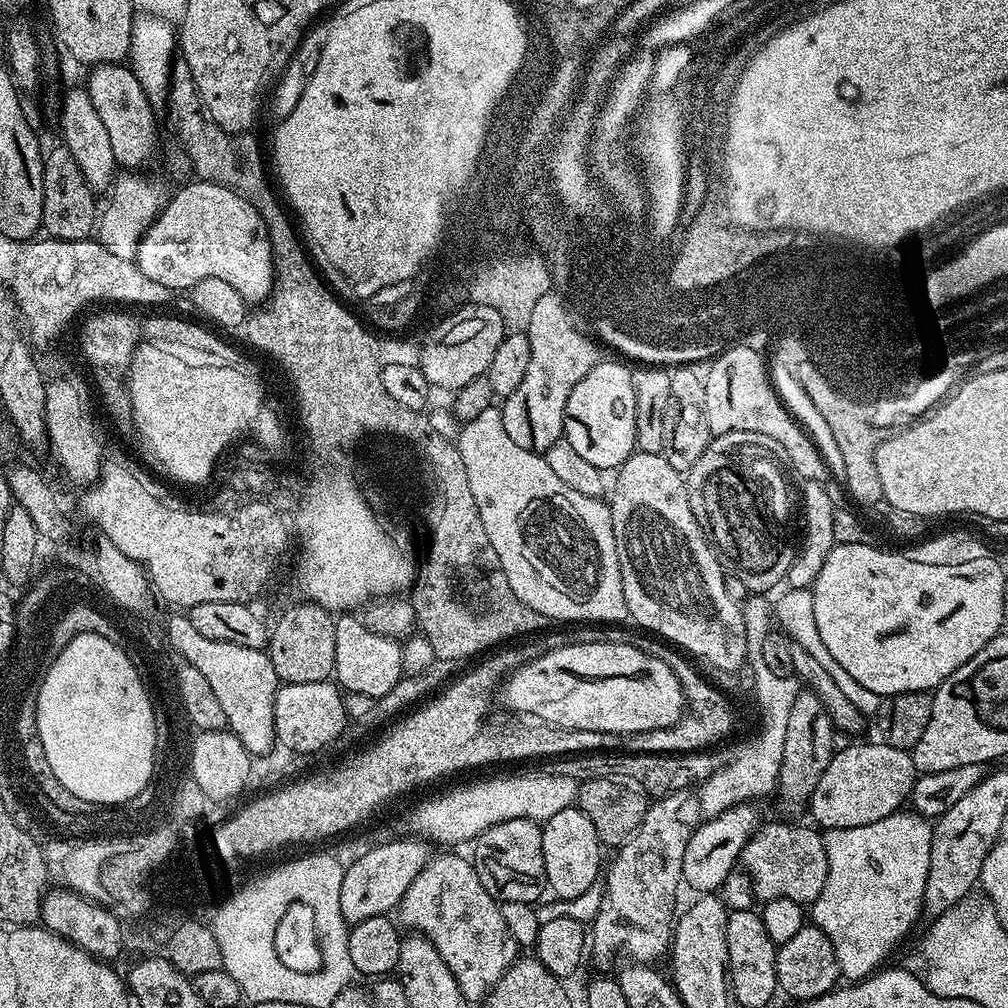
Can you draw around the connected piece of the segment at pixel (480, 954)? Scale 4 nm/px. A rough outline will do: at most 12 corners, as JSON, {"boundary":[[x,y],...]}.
{"boundary":[[433,855],[398,905],[479,1002],[518,959],[467,855]]}

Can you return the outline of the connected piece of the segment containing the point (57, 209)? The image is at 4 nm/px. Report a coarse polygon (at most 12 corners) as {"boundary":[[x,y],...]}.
{"boundary":[[47,149],[42,225],[49,237],[97,231],[97,197],[70,150]]}

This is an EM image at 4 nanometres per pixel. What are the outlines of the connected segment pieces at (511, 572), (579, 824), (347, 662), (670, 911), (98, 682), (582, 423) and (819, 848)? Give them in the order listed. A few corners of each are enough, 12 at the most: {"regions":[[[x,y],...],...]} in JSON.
{"regions":[[[506,434],[459,458],[510,590],[562,620],[627,621],[611,507]],[[573,806],[543,821],[550,892],[567,902],[593,891],[602,845]],[[336,620],[334,680],[374,702],[402,676],[401,645]],[[695,791],[649,803],[615,849],[591,955],[669,951]],[[79,633],[37,728],[73,794],[116,805],[152,765],[133,657]],[[609,358],[570,390],[563,439],[591,466],[637,451],[633,369]],[[764,824],[742,868],[757,901],[808,906],[826,886],[815,827]]]}

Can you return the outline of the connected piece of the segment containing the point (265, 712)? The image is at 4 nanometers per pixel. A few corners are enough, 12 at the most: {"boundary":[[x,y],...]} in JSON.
{"boundary":[[169,615],[167,643],[202,670],[253,757],[278,743],[282,681],[267,651]]}

